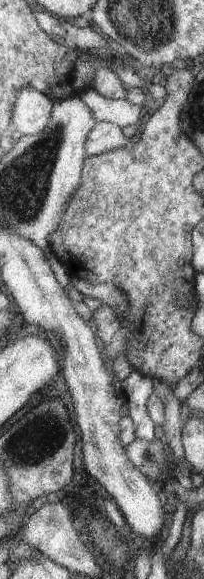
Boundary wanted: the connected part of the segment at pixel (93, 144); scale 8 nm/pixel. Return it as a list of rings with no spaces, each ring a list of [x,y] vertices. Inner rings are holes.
[[[97,123],[87,141],[85,141],[85,155],[87,157],[97,157],[101,153],[107,153],[107,151],[115,151],[115,149],[123,149],[123,147],[129,147],[129,139],[125,139],[121,135],[121,129],[113,123]]]

